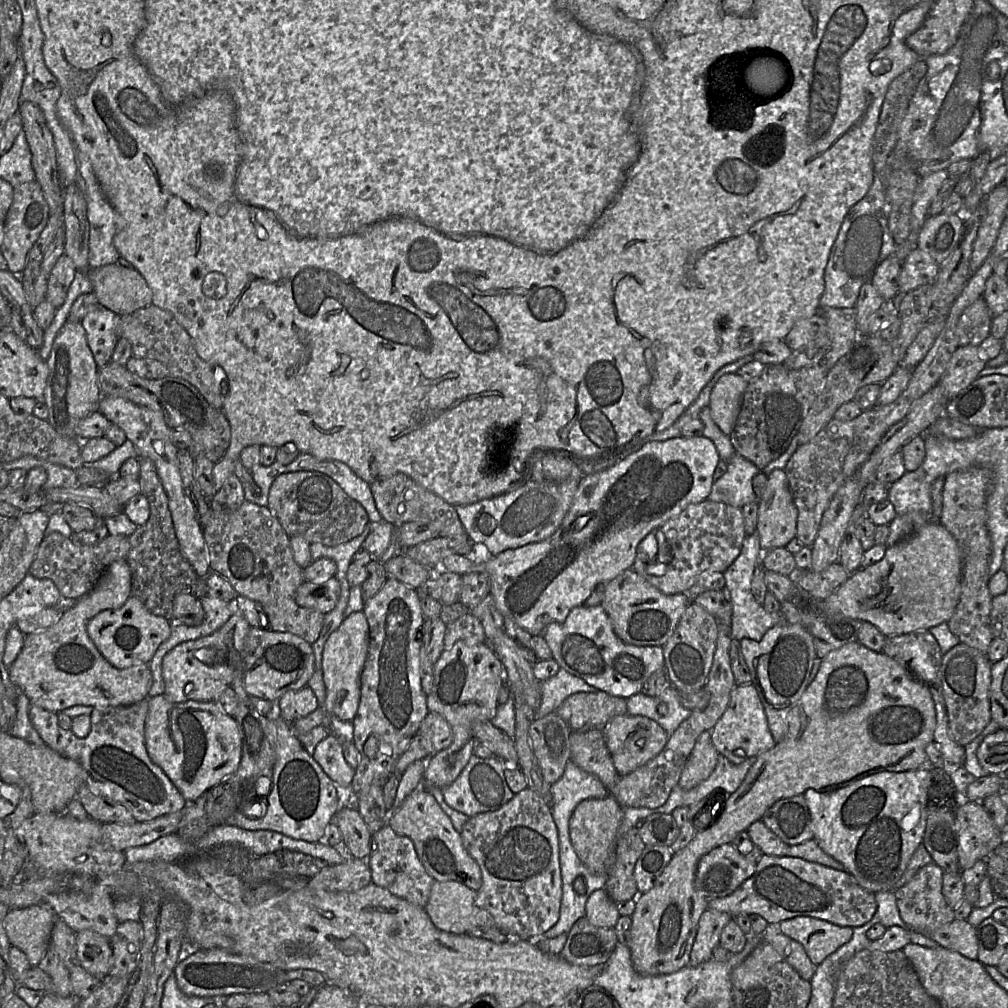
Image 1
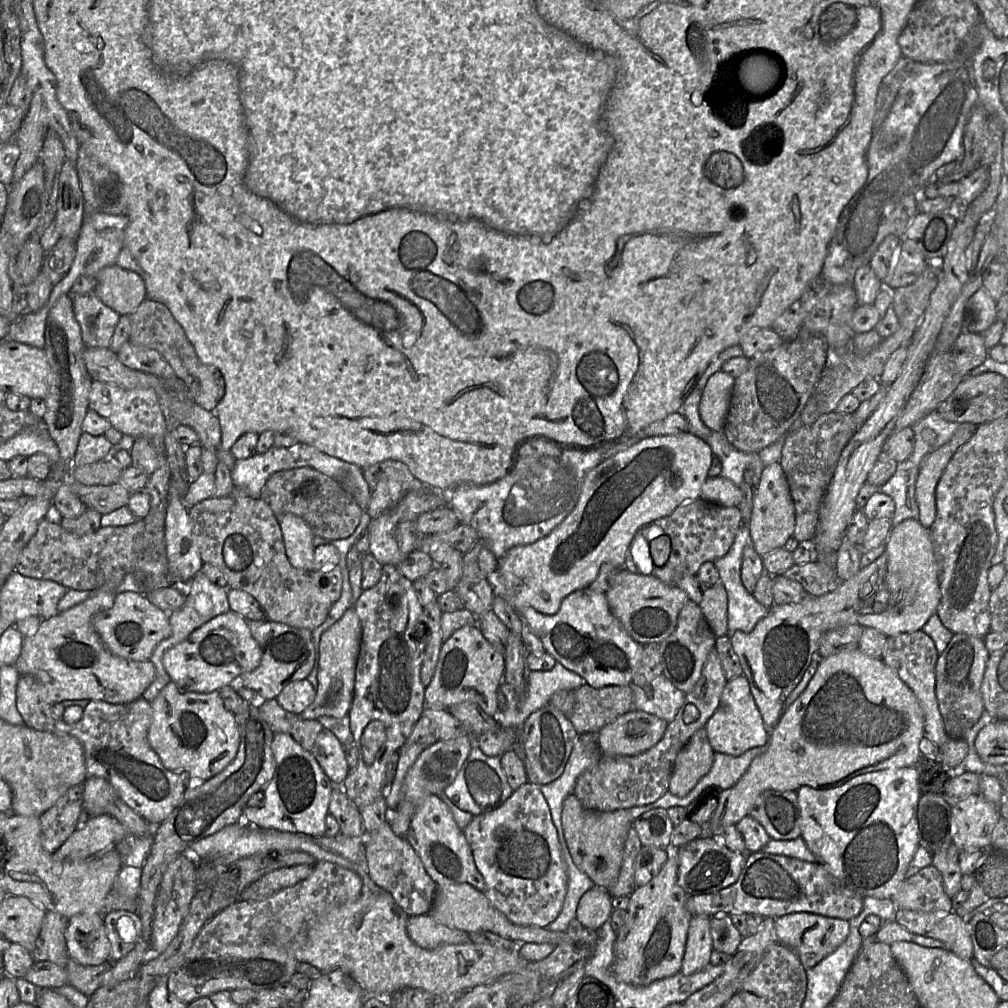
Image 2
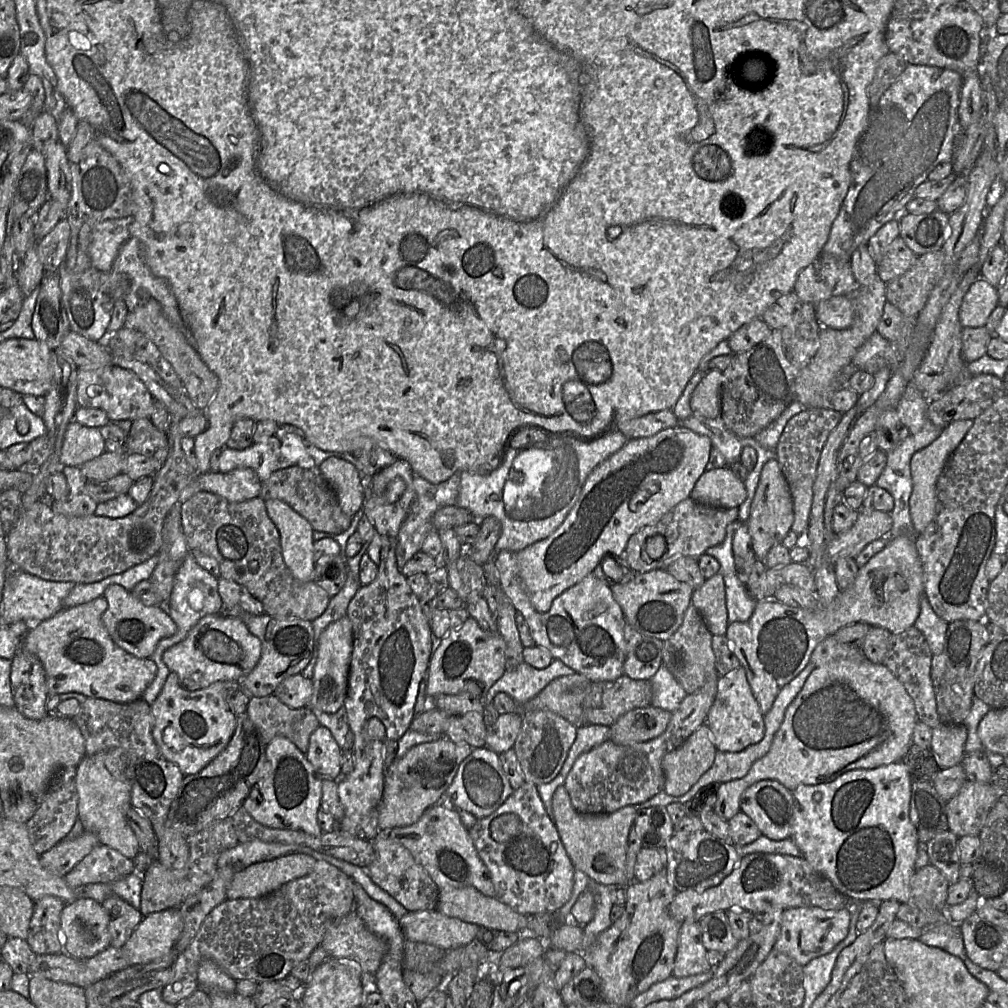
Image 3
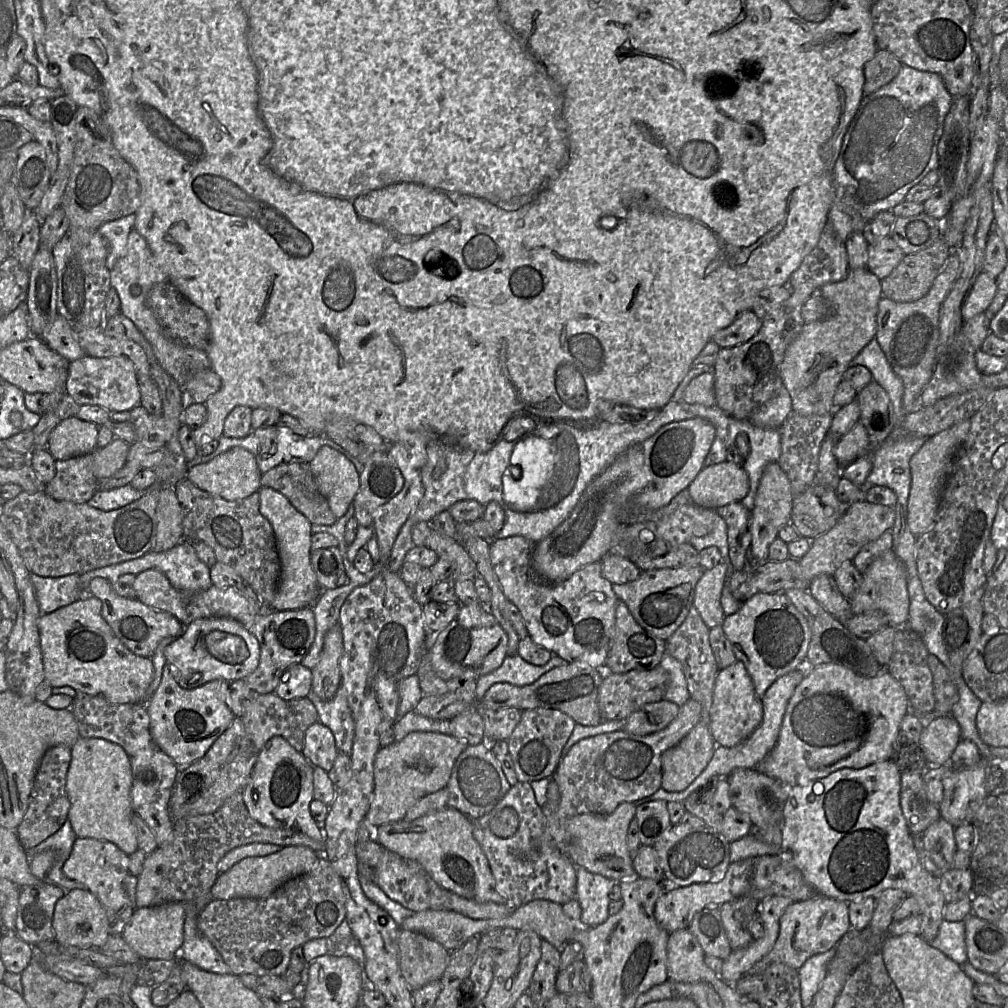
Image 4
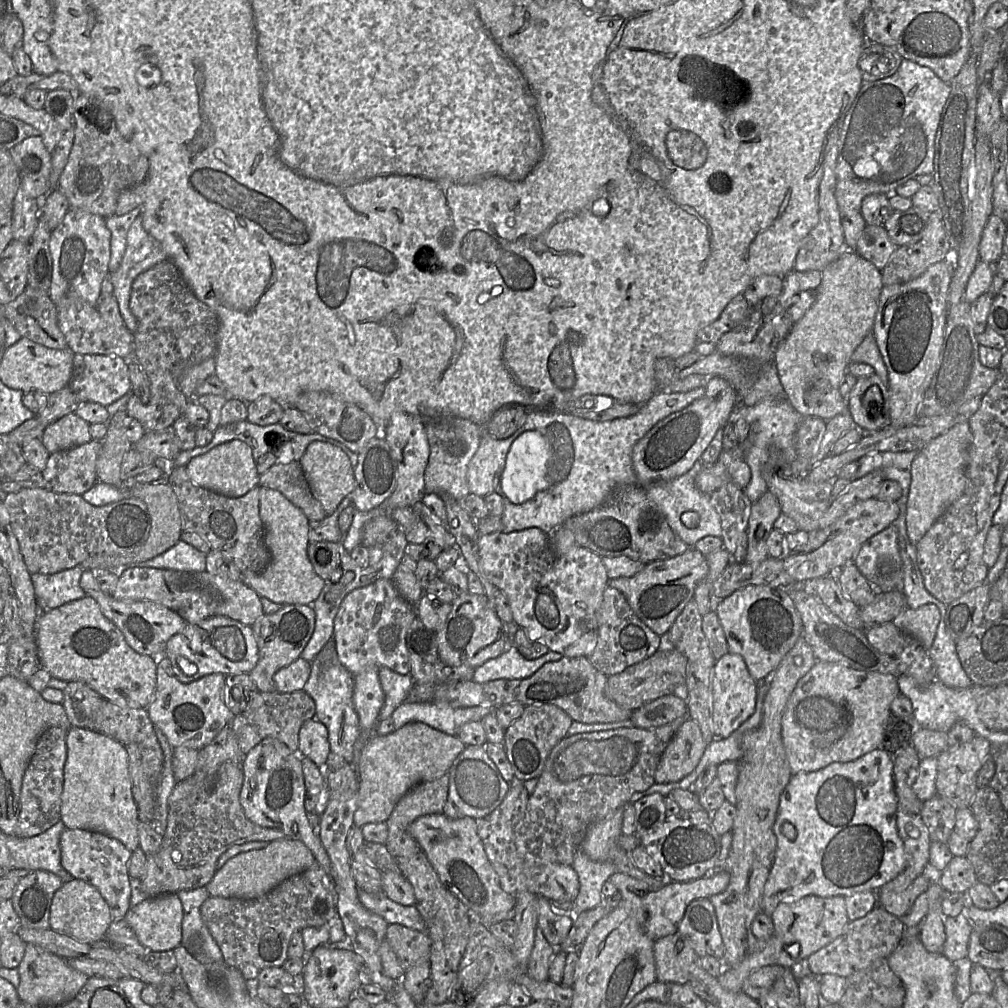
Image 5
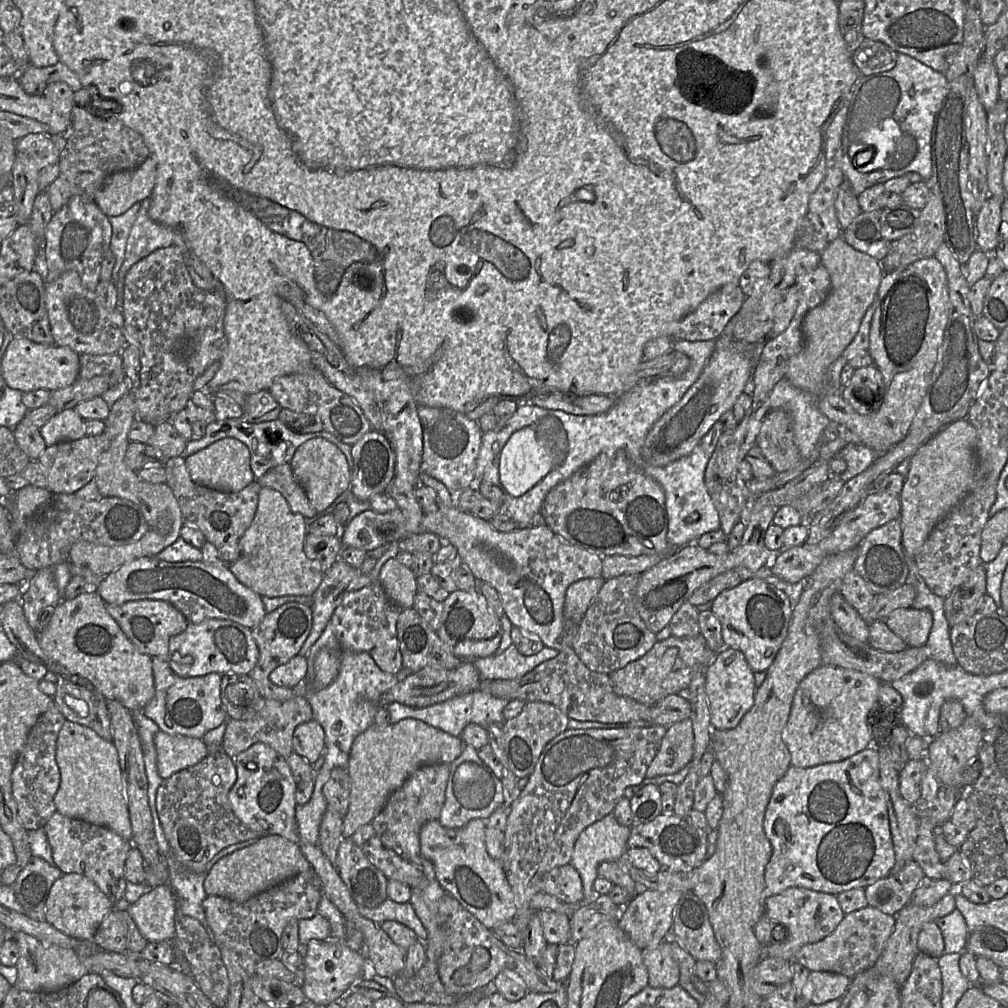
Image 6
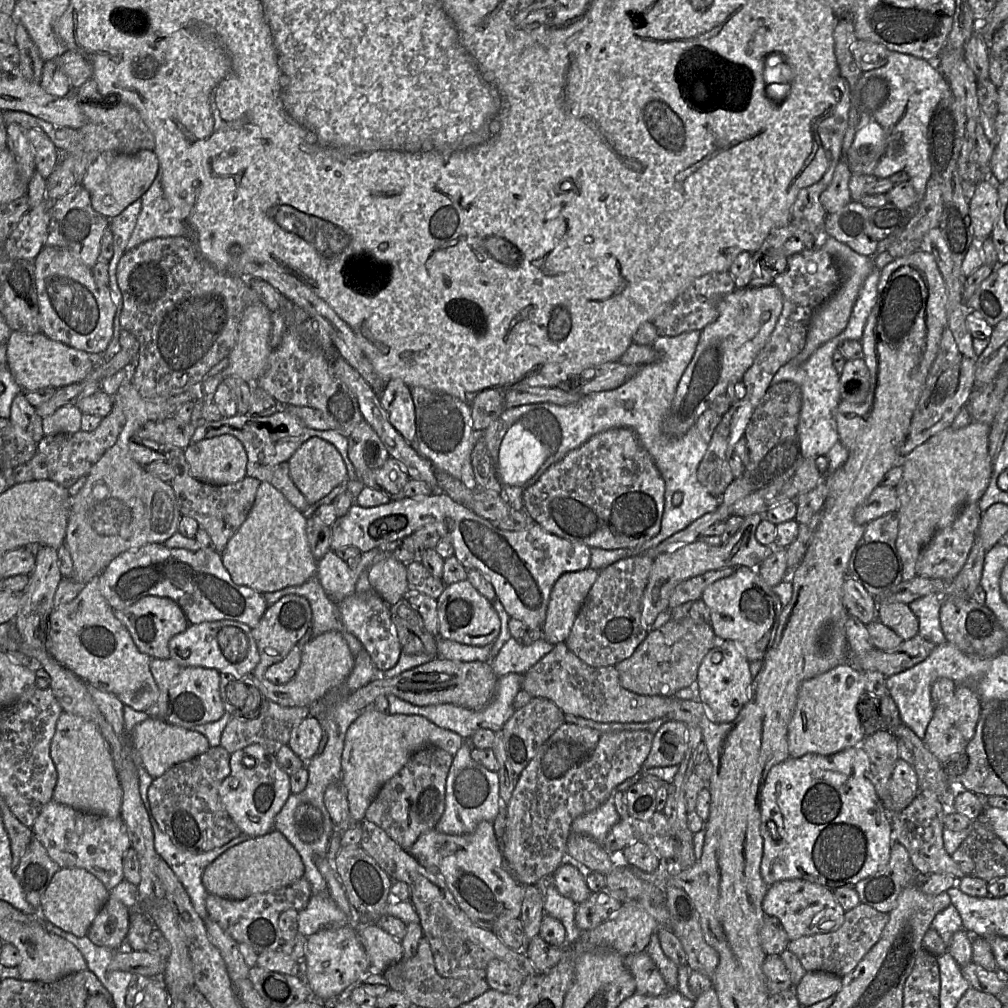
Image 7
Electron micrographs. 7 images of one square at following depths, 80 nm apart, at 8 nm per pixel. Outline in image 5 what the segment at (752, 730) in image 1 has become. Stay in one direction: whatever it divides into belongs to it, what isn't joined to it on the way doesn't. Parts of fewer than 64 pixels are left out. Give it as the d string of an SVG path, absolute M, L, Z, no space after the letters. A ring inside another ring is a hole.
M729 652L716 660L711 684L712 724L715 738L728 738L754 714L757 693L757 682L750 675L742 656Z

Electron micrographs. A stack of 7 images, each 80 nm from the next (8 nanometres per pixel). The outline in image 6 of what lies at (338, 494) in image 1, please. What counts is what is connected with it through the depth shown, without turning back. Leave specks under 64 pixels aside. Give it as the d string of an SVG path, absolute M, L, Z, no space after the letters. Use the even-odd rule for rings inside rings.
M289 463L269 469L257 479L261 487L268 487L280 492L294 512L302 514L306 519L318 515L310 504L305 490L294 477Z

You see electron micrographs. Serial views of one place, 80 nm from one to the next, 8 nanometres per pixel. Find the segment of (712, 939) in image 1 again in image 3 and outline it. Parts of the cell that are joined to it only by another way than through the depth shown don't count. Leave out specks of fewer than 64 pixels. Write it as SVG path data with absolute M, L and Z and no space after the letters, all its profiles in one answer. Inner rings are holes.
M698 922L682 923L672 976L683 978L712 971L707 953Z

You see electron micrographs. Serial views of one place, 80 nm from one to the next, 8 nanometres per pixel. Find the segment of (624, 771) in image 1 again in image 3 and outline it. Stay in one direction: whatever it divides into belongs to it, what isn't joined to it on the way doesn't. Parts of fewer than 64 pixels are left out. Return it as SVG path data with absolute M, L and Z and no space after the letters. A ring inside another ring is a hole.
M649 705L628 711L610 726L609 738L618 745L646 742L661 735L672 713Z

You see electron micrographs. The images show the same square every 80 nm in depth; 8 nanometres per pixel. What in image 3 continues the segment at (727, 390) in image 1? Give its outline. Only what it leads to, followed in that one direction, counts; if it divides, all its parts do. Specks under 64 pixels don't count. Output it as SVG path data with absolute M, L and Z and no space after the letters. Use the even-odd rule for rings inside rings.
M710 369L701 379L690 399L695 416L713 419L721 416L722 372Z

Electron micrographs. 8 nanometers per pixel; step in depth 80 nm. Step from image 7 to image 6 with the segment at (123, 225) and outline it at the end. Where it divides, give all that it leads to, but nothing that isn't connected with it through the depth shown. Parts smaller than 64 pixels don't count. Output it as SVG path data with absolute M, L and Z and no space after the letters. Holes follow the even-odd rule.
M141 202L135 203L125 213L109 218L112 237L110 249L114 255L115 263L112 271L112 281L118 279L118 273L125 258L126 244L133 224L141 208Z

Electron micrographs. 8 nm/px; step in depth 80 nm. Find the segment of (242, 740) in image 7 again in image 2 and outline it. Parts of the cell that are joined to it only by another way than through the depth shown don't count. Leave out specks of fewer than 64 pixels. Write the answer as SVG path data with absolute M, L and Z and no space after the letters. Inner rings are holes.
M277 699L265 700L258 707L259 715L275 733L289 734L304 750L310 752L324 728L318 720L304 719L301 714L286 711Z

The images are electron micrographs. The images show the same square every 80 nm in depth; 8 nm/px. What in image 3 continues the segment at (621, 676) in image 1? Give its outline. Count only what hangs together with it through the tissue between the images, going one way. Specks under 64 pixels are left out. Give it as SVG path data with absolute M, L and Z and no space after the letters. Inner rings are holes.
M508 550L495 553L494 566L503 592L510 599L515 609L524 617L536 646L548 650L553 659L562 661L566 666L576 673L586 676L592 682L614 681L624 675L624 661L626 658L624 628L626 619L608 584L595 577L592 572L579 583L557 596L547 612L539 612L533 607L523 586L519 573L517 553Z

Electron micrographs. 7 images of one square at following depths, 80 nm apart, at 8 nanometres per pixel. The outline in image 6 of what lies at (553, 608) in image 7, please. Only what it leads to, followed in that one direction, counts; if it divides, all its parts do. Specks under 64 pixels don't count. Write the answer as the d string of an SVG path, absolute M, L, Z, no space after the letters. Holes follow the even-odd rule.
M598 577L581 579L572 583L566 591L564 619L579 624L604 581L603 577Z

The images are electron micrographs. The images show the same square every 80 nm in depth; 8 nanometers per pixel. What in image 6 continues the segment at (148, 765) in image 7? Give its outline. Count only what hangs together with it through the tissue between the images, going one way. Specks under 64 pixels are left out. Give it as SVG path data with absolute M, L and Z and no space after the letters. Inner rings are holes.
M159 730L153 740L157 770L163 779L195 765L208 754L208 747L200 738L169 734Z

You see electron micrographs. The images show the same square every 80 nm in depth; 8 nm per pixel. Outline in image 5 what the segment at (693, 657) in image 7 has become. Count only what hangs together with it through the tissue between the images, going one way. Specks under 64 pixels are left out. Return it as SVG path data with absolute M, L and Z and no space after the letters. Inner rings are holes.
M659 649L649 658L626 668L623 672L608 677L606 696L624 709L631 710L660 697L673 694L674 689L685 684L687 658L675 649Z

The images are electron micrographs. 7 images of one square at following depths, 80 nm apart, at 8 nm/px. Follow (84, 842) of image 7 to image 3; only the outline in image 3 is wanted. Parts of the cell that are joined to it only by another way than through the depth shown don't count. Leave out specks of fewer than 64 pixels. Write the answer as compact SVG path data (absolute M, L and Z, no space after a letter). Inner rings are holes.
M99 843L63 877L70 887L77 887L89 883L110 883L133 871L134 864L130 858ZM117 896L106 898L101 905L108 917L111 945L122 949L140 924L143 915L138 909Z

